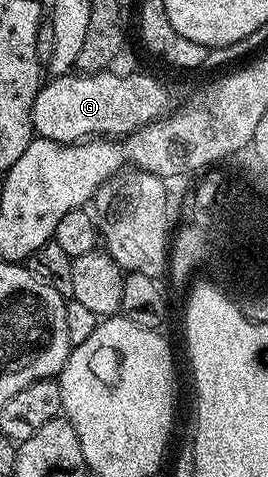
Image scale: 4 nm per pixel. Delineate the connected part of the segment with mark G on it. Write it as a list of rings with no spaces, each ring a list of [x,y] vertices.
[[[69,72],[45,81],[32,105],[32,128],[51,142],[74,143],[93,136],[123,136],[134,133],[138,124],[147,124],[163,115],[164,90],[152,78],[103,72]]]

